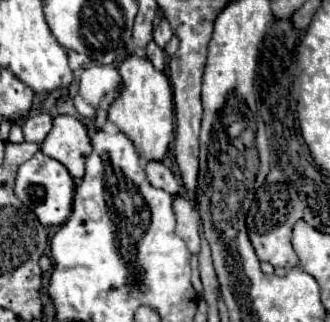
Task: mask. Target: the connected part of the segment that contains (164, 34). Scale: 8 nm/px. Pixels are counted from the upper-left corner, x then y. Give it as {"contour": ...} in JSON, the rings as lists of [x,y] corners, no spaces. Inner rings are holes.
{"contour":[[[161,16],[161,22],[159,22],[159,26],[155,28],[153,36],[155,36],[155,44],[157,44],[159,48],[163,48],[163,46],[171,40],[173,32],[171,32],[171,26],[169,26],[169,22],[165,20],[165,16]]]}

